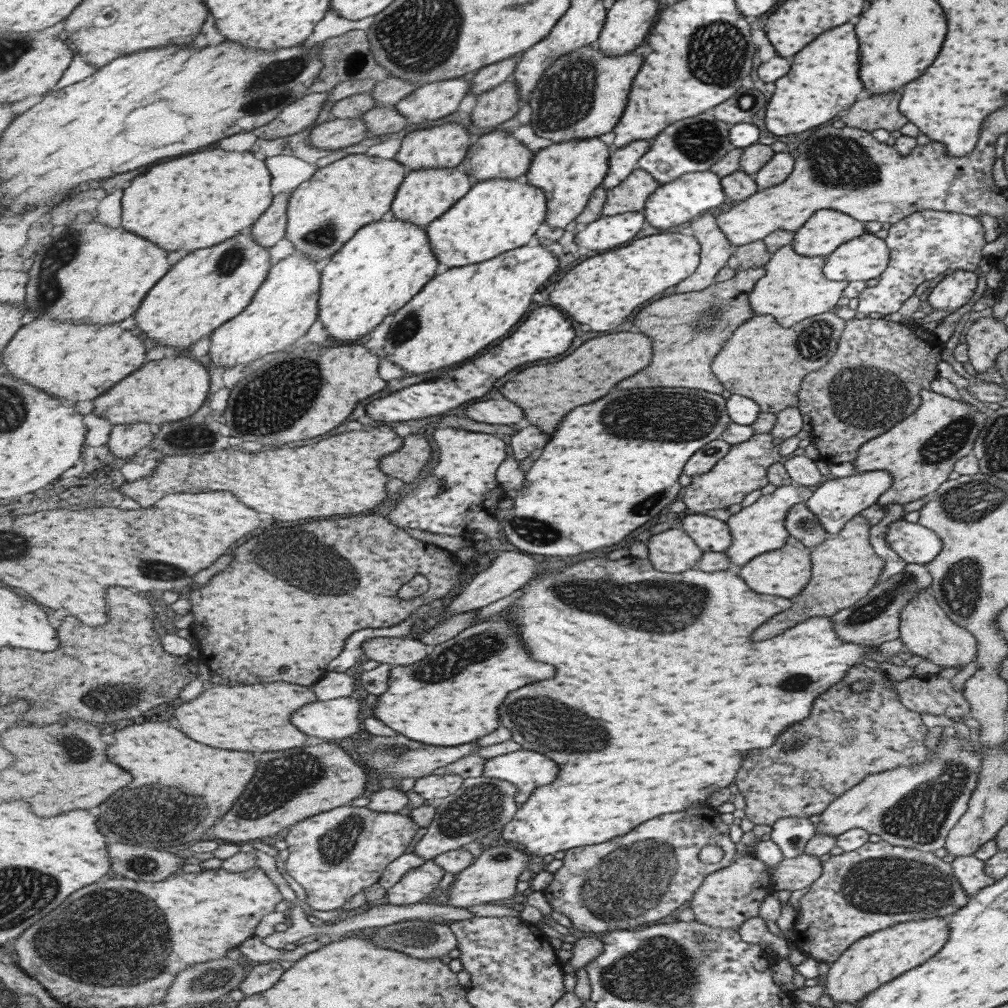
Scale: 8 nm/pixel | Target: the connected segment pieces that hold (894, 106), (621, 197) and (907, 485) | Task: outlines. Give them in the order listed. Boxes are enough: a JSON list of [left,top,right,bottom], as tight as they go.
[[839,92,905,132],[605,168,662,216],[852,390,987,508]]

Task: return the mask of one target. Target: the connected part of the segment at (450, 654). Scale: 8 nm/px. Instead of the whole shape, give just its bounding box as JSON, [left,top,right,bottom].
[375,611,557,746]

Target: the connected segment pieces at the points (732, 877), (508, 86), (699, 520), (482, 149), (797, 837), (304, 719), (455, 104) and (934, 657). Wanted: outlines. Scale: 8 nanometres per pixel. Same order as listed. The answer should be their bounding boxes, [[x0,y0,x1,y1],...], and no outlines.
[[689,855,774,930],[471,78,520,128],[681,513,732,553],[463,130,534,181],[769,817,816,858],[293,696,363,740],[396,75,472,124],[898,590,976,669]]

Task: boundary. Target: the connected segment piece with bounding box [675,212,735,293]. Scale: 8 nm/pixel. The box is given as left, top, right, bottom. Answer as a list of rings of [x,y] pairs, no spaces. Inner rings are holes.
[[[718,212],[699,215],[691,221],[690,228],[702,244],[701,267],[679,284],[675,293],[702,291],[711,287],[735,250],[718,223]]]

